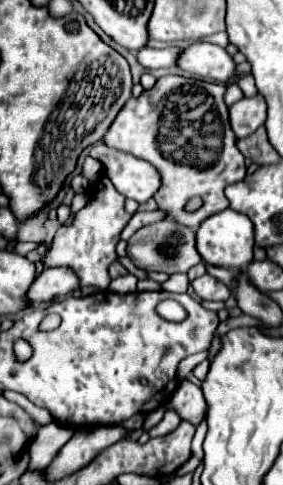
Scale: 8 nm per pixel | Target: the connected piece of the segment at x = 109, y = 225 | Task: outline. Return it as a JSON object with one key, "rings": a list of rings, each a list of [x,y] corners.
{"rings":[[[101,176],[101,182],[103,188],[89,192],[89,202],[73,216],[71,224],[65,224],[55,232],[51,246],[41,256],[41,264],[43,268],[69,266],[79,274],[81,286],[97,286],[101,290],[107,290],[111,282],[109,266],[117,260],[115,246],[131,214],[125,210],[125,198],[115,190],[115,186],[111,182],[105,182],[105,176]]]}

